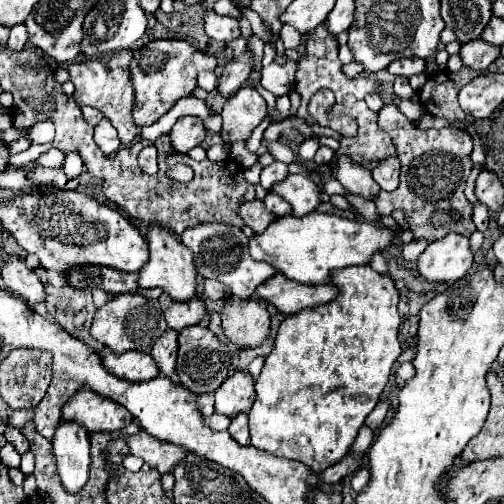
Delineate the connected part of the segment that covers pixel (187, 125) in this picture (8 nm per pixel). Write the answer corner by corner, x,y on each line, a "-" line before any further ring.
180,117
172,131
170,141
178,153
188,153
192,147
200,145
206,137
206,127
200,117

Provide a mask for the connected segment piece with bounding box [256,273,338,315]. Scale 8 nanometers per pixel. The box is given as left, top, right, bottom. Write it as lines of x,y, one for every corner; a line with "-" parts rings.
276,273
272,279
264,281
264,285
260,285
256,289
256,293
260,293
258,297
262,297
264,301
276,305
280,309
280,313
294,315
302,309
318,307
318,305
332,301
338,295
338,289
332,287
330,283
302,285
302,283
296,283
288,277
284,277
282,273

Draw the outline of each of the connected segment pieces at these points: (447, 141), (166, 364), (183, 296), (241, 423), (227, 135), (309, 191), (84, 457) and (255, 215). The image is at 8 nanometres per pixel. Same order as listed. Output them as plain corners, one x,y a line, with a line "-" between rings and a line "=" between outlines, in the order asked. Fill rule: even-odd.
384,105
382,111
378,113
378,125
392,137
398,159
402,163
400,167
400,185
396,191
380,191
374,197
376,211
378,215
390,215
394,209
402,209
408,217
414,221
414,235
416,239
426,239
426,241
436,241
442,239
448,231
456,231
460,235
470,237
476,231
476,225
472,221
472,205
464,195
464,181
468,179
468,173
472,171
472,137
456,127
446,127
446,129
430,129
430,131
420,131
408,121
406,115
398,111
396,105
-
436,211
456,211
460,213
462,221
456,221
456,225
442,225
434,227
430,223
432,215
=
168,329
154,343
152,357
164,375
172,375
176,367
176,355
178,355
178,333
174,329
=
150,225
146,231
146,243
150,251
150,259
144,265
144,269
138,271
138,285
142,289
152,289
152,287
162,287
174,301
188,301
190,297
196,295
196,283
198,283
198,273
192,263
192,253
188,247
182,245
180,237
172,233
170,229
=
240,413
232,419
230,427
228,427
230,435
240,443
240,445
250,445
250,435
248,435
248,415
=
246,85
224,103
220,117
224,141
246,141
252,135
252,129
266,117
266,101
254,87
=
288,175
280,185
274,185
274,193
284,197
292,205
296,217
314,213
316,207
322,203
320,187
304,175
=
60,419
52,437
58,475
66,491
76,493
90,477
90,439
88,431
76,421
=
254,199
252,203
242,205
242,207
240,207
240,217
242,217
242,219
246,221
246,225
250,225
250,229
256,231
256,233
262,233
272,221
278,219
276,215
268,213
266,205
264,205
262,201
258,201
258,199

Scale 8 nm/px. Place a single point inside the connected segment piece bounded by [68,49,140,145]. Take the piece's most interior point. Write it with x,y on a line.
104,83

